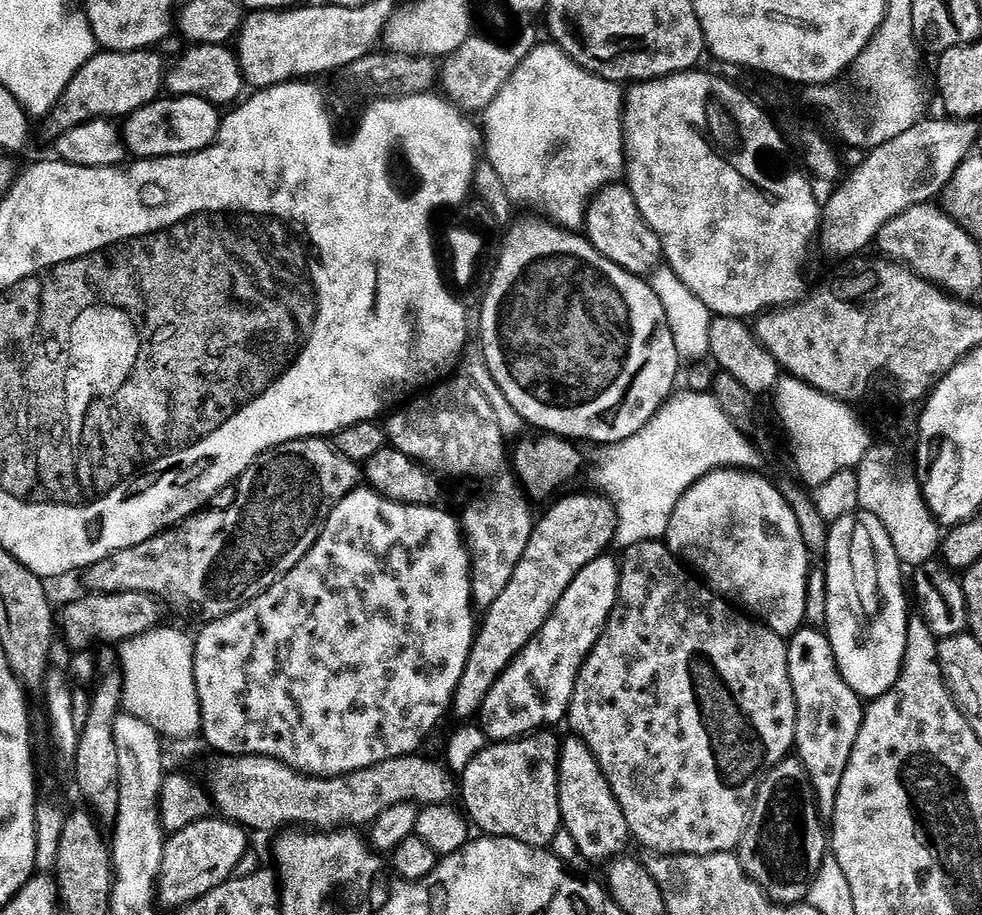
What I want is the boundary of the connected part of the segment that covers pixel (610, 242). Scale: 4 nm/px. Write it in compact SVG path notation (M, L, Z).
M628 186L606 190L595 199L586 221L586 236L606 259L626 270L631 276L648 278L666 260L663 240L644 220L644 215L640 213L640 208L632 197L632 189Z

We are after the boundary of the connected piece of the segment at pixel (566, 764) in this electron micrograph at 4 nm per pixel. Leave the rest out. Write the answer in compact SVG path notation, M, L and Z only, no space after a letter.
M579 735L563 741L560 752L560 805L562 806L563 831L568 832L576 848L588 860L607 865L623 857L630 845L630 833L626 814L614 794L614 790L598 758Z

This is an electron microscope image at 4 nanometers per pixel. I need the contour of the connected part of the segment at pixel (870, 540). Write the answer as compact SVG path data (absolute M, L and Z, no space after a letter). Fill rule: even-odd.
M861 515L861 520L852 528L852 537L848 540L848 553L844 556L844 561L840 564L840 569L833 574L828 580L828 625L826 631L828 633L828 641L834 646L834 654L836 661L840 666L840 673L848 685L855 690L865 701L871 702L879 700L882 696L887 696L900 682L900 678L904 673L904 659L906 658L908 646L908 624L910 621L910 611L908 612L908 592L904 589L904 573L906 568L898 554L895 553L894 542L891 541L890 534L887 533L886 526L882 524L876 517L869 515Z

